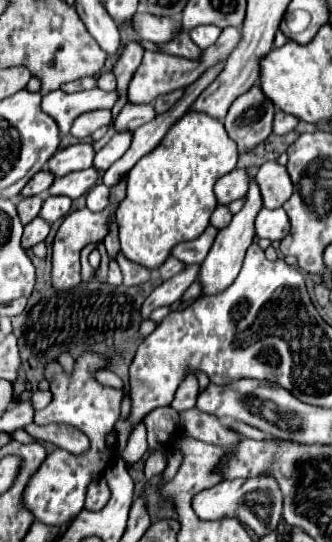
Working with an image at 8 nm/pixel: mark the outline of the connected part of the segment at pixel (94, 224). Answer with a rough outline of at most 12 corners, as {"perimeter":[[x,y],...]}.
{"perimeter":[[125,181],[111,189],[101,213],[73,211],[53,243],[53,287],[81,281],[79,253],[105,239],[113,205],[125,197]]}

